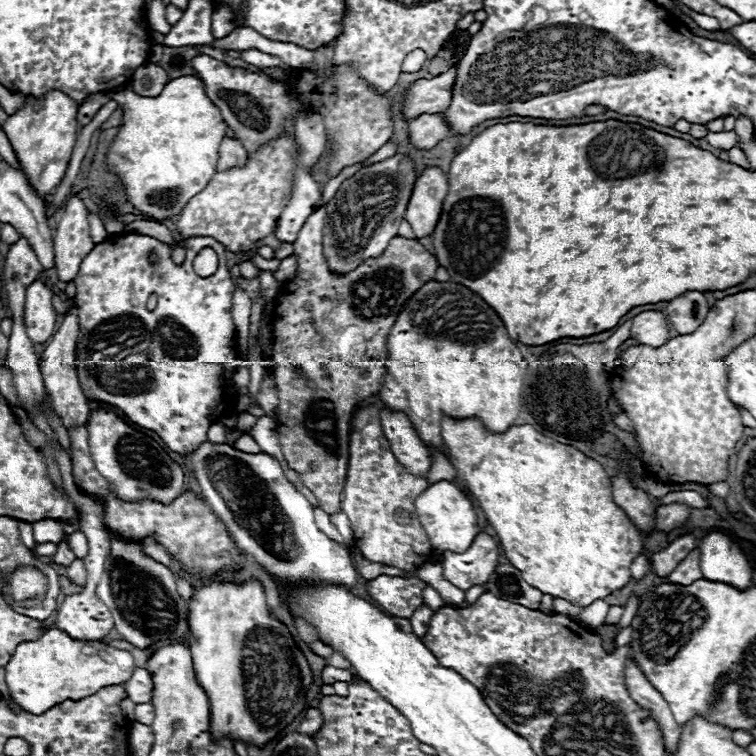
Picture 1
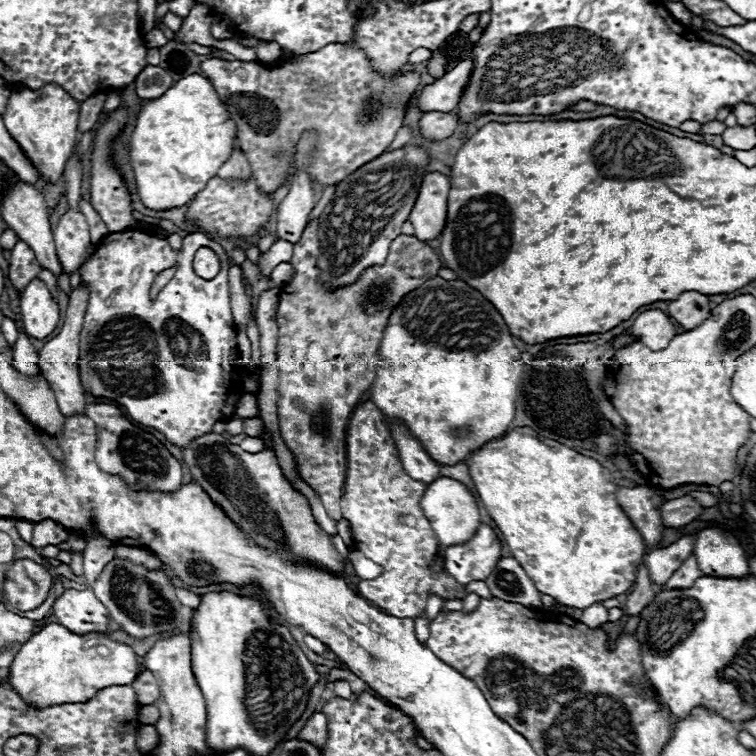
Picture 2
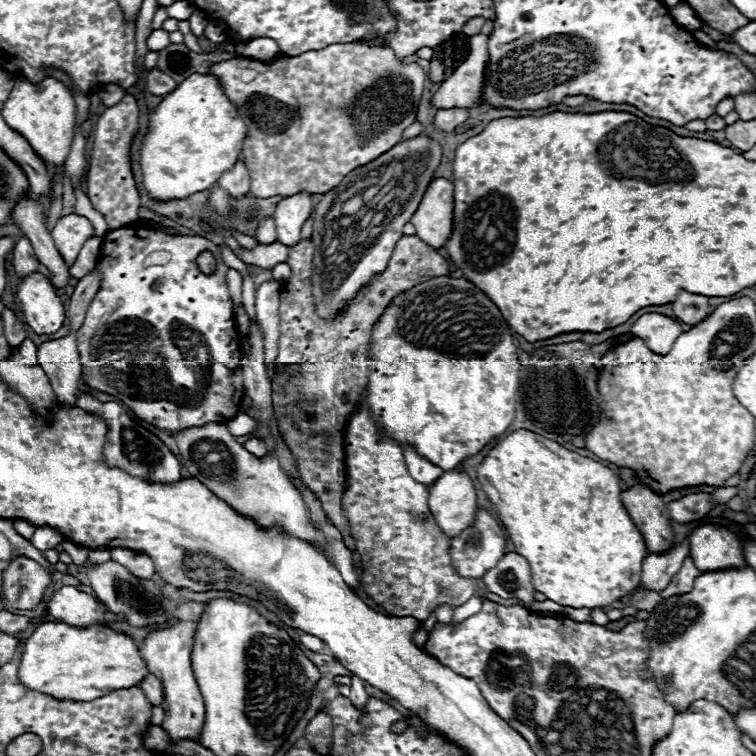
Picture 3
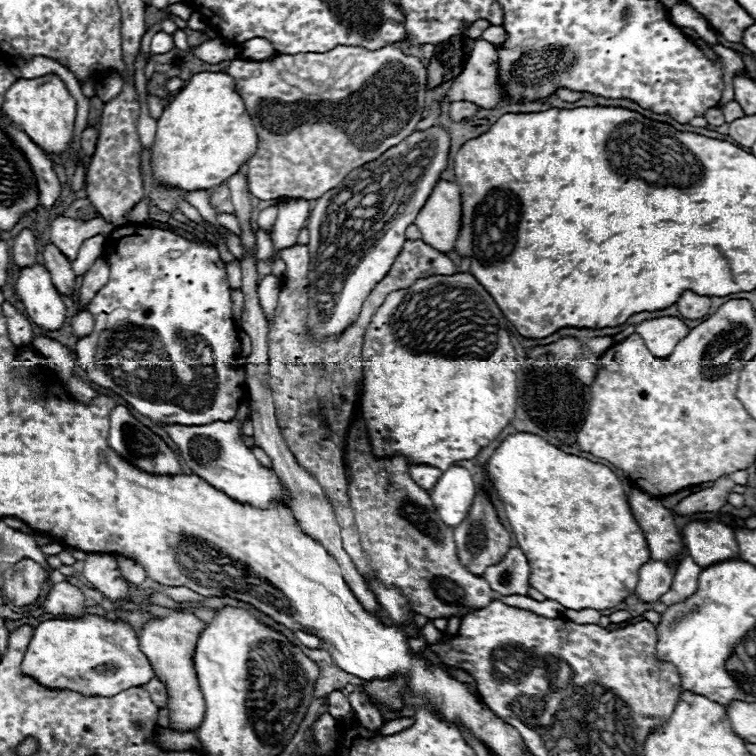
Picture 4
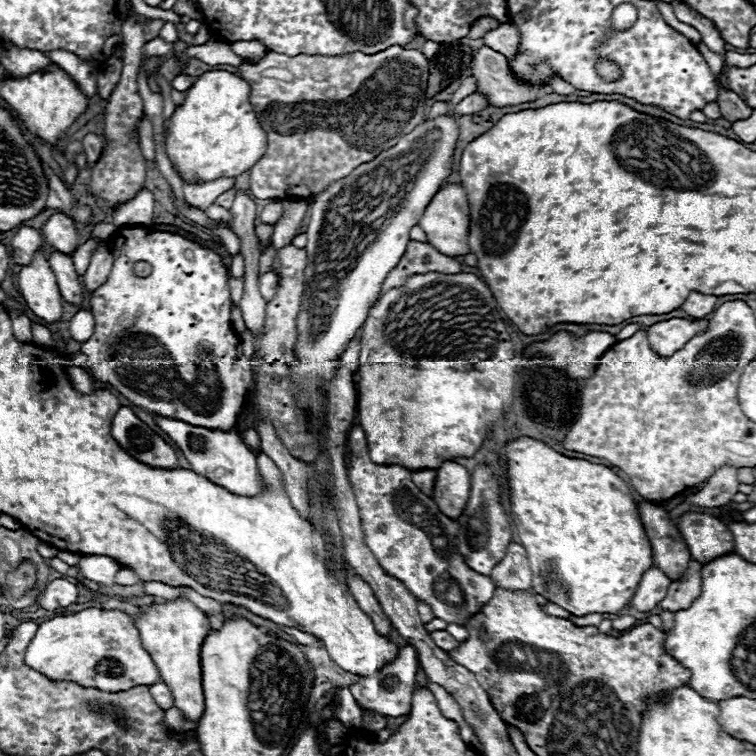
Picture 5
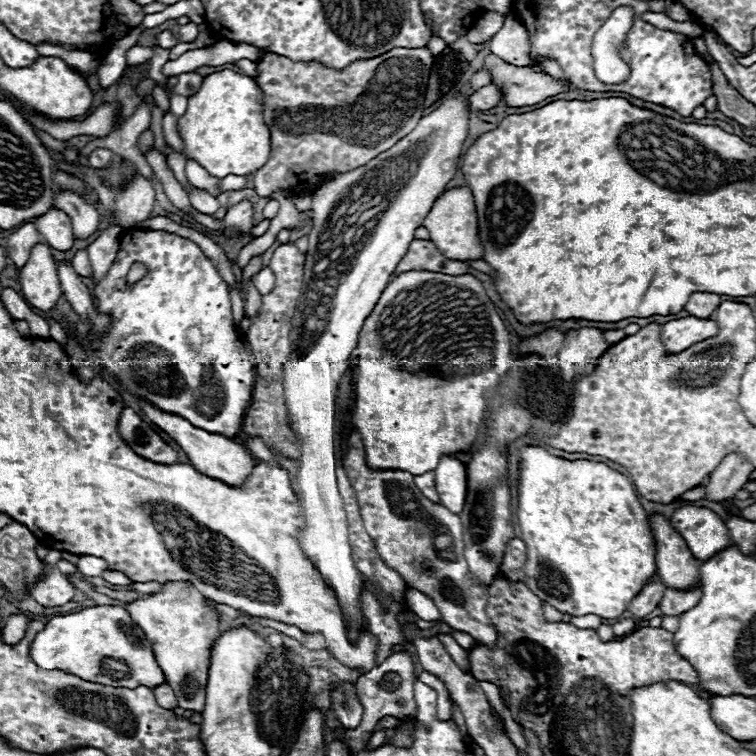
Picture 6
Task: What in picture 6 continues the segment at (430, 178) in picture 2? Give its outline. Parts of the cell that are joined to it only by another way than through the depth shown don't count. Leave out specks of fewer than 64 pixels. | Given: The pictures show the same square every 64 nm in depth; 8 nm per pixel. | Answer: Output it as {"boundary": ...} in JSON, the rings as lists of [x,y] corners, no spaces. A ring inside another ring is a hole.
{"boundary":[[[450,188],[446,190],[430,208],[430,214],[422,224],[430,232],[430,242],[453,260],[472,260],[482,258],[482,244],[478,242],[478,218],[470,188]]]}

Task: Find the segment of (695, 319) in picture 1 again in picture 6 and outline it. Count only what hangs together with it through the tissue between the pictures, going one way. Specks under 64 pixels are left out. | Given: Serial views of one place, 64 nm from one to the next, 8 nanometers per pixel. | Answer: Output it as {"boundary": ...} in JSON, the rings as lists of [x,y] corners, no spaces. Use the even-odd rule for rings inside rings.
{"boundary":[[[694,292],[690,300],[686,302],[684,310],[690,312],[696,318],[710,318],[710,314],[720,306],[720,296],[718,294],[708,294],[708,292]]]}

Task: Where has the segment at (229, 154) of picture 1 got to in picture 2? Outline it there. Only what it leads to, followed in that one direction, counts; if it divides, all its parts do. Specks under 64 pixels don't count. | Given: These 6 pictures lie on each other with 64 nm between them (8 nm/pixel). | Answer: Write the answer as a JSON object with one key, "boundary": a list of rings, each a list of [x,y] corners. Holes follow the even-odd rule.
{"boundary":[[[234,146],[230,158],[220,166],[218,176],[230,178],[230,176],[248,176],[248,174],[250,174],[250,162],[248,162],[248,158],[244,156],[244,152],[238,146]]]}

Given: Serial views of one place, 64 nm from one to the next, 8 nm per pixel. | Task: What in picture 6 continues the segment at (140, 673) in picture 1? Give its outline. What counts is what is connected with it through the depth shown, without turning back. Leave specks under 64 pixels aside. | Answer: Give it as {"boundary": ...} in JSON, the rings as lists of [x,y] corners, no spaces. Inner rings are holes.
{"boundary":[[[162,684],[162,686],[156,686],[152,688],[154,696],[156,696],[156,702],[166,708],[166,710],[174,710],[178,706],[178,700],[176,700],[176,694],[174,690],[168,686],[168,684]]]}

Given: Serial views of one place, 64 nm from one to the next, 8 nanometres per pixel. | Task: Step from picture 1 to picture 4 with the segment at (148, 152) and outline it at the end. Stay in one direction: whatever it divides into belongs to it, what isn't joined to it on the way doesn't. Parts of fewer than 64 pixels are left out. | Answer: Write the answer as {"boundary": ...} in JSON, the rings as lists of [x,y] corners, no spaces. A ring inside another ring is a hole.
{"boundary":[[[200,72],[194,74],[180,92],[176,92],[168,106],[164,106],[162,116],[156,122],[156,136],[150,148],[150,170],[152,180],[180,192],[204,190],[222,184],[228,176],[240,170],[240,166],[256,150],[256,130],[246,114],[242,98],[234,92],[234,80],[224,72]]]}

